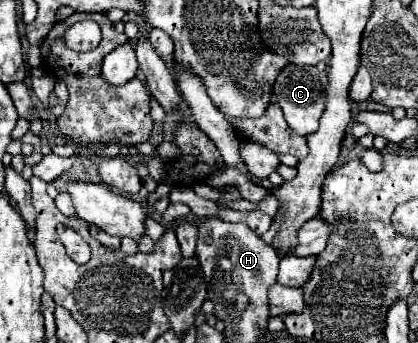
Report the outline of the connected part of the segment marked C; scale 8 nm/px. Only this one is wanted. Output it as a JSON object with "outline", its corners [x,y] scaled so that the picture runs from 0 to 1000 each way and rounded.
{"outline":[[[696,187],[672,204],[672,216],[658,233],[653,251],[658,286],[667,309],[677,315],[682,350],[696,379],[711,391],[744,391],[758,379],[763,344],[778,327],[778,292],[782,292],[782,210],[763,204],[758,192],[734,192],[734,187]]]}

